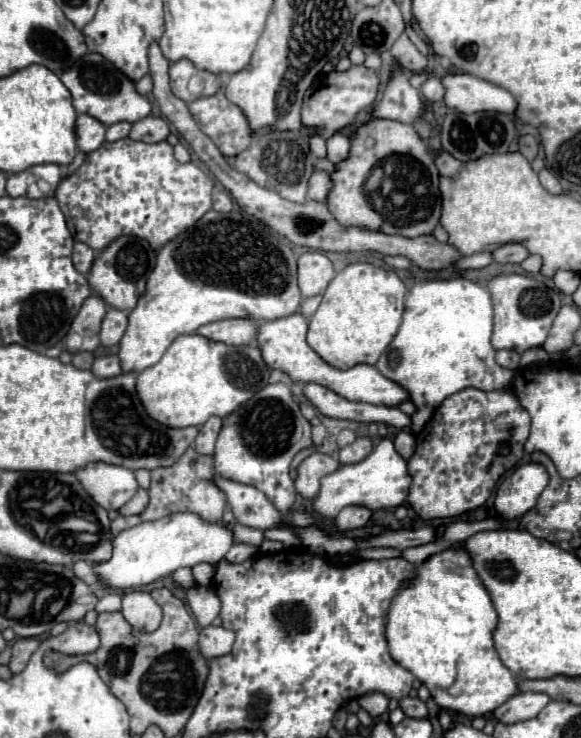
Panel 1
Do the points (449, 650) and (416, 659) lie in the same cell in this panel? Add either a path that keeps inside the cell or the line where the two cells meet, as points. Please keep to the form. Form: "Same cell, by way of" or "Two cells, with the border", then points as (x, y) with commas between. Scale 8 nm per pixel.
Same cell, by way of (440, 656), (430, 662), (424, 671)

